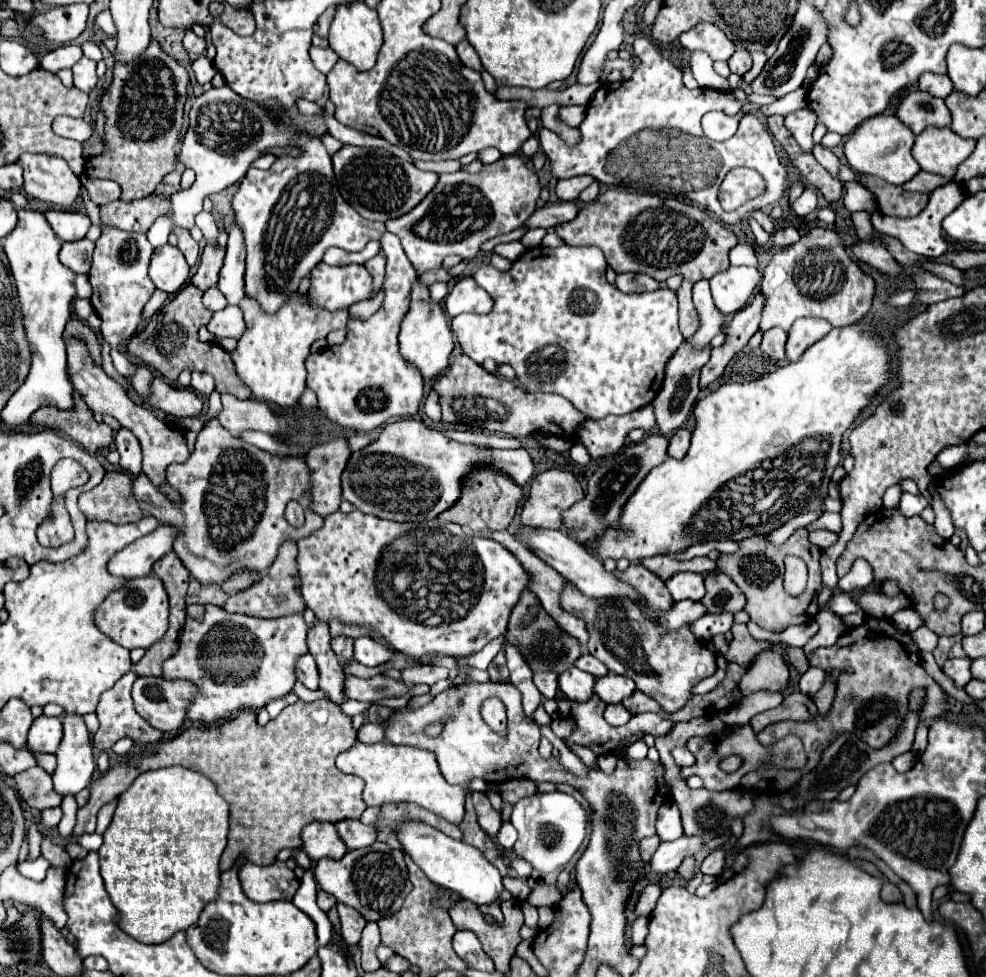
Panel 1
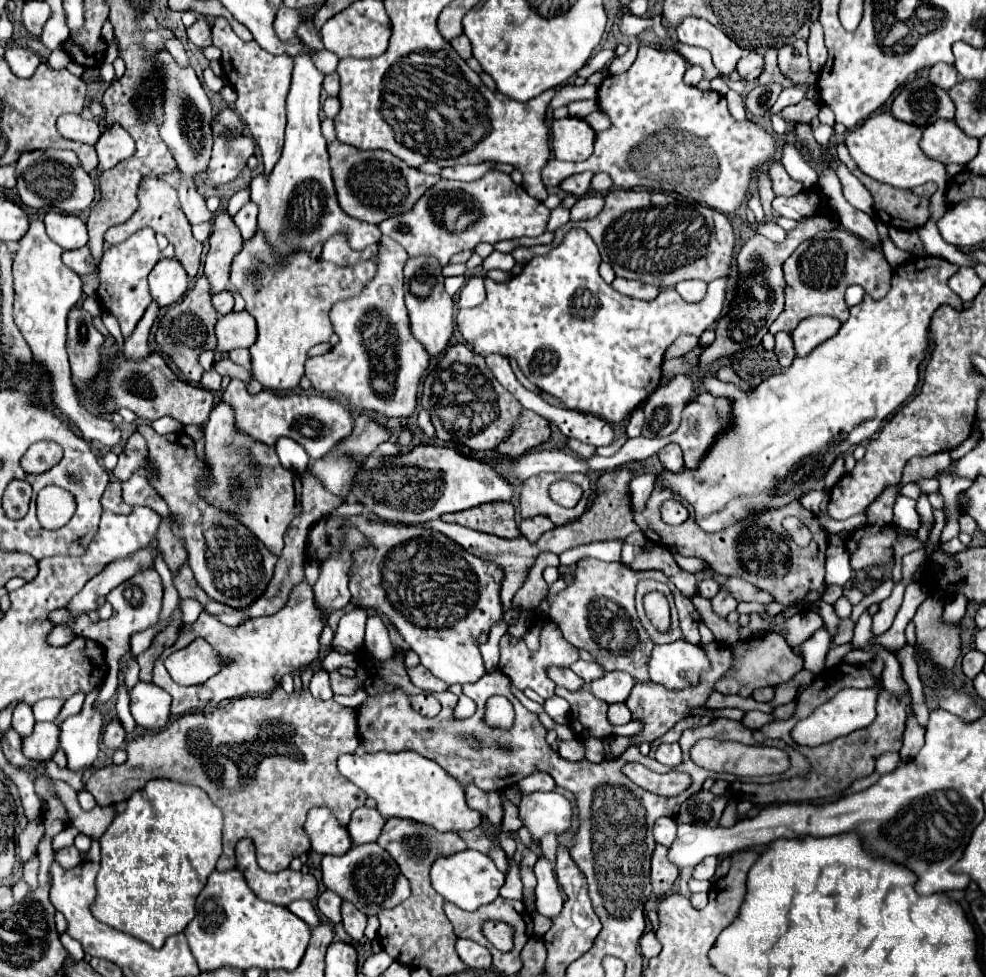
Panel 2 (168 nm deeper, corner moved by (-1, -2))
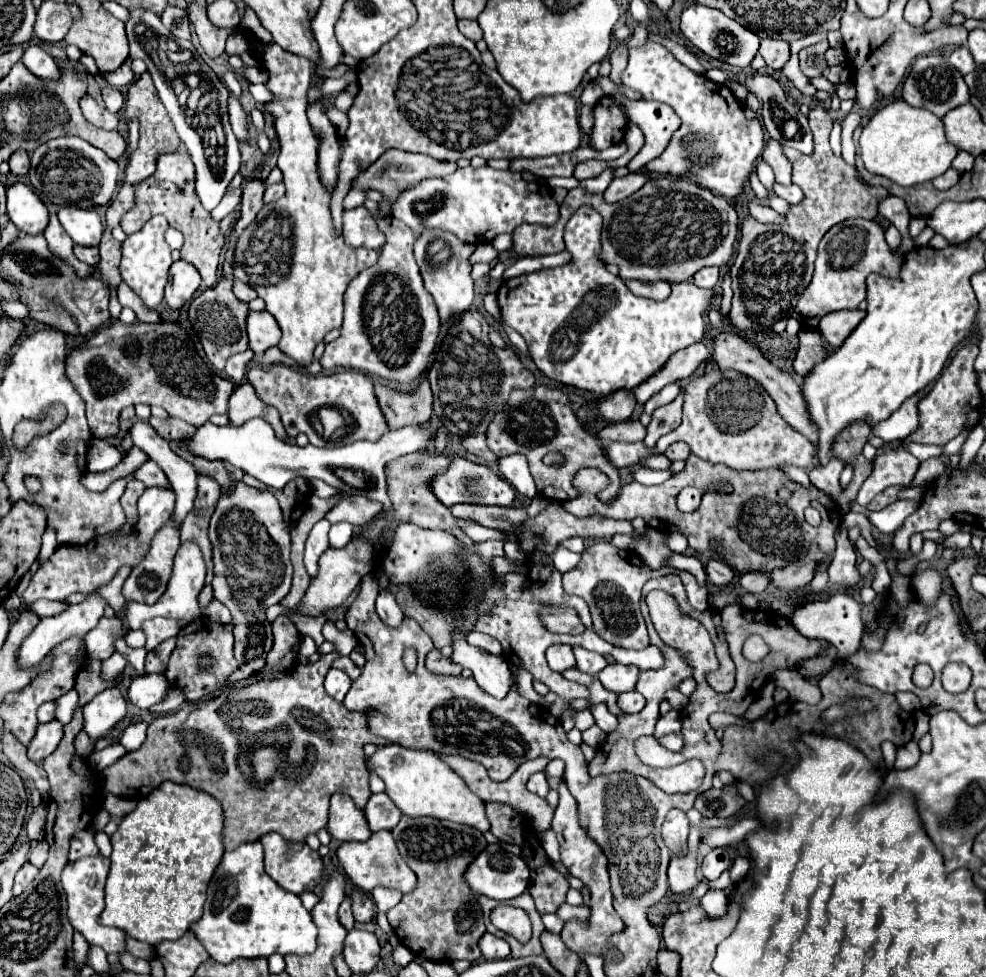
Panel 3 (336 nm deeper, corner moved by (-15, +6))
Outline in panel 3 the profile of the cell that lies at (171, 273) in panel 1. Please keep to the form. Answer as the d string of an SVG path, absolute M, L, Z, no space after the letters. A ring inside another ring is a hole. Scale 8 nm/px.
M178 259L170 267L170 279L166 285L166 303L170 309L180 309L194 297L200 287L200 273L184 259Z

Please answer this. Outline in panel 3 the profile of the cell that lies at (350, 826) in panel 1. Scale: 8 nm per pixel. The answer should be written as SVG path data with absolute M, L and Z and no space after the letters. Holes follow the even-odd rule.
M386 793L372 795L368 805L364 807L366 821L370 825L370 831L382 831L382 829L394 829L394 825L400 821L402 811L394 805L394 801Z

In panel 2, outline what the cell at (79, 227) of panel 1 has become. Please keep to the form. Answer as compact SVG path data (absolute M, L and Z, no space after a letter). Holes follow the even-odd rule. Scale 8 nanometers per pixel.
M46 213L44 217L46 231L52 241L56 241L62 249L78 249L88 243L86 223L76 215L62 215L62 213Z

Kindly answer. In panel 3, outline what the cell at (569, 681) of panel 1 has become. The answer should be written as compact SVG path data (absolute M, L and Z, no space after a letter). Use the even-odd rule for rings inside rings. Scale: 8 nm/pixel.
M552 645L552 647L548 647L546 659L548 659L550 669L558 671L558 673L576 667L576 659L574 659L574 653L572 653L572 647L568 647L568 645Z

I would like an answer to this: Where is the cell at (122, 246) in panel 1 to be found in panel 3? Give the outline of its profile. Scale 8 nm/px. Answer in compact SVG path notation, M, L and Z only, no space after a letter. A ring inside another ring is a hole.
M162 215L152 217L138 233L132 233L122 243L122 263L120 275L122 281L142 299L148 309L156 309L164 299L164 285L168 281L168 269L172 265L172 249L164 239L168 221Z

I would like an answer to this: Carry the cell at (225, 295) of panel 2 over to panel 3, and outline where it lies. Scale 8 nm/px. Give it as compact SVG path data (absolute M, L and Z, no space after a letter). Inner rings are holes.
M234 281L232 291L234 291L234 295L236 295L240 301L244 301L244 303L248 303L248 301L252 301L252 299L256 299L256 297L258 297L258 295L256 295L256 291L254 291L250 285L242 283L242 281Z

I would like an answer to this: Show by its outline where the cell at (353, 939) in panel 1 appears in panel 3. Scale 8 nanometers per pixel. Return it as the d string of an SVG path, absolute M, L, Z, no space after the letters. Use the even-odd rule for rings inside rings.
M356 889L352 893L352 911L354 911L354 919L356 921L362 921L362 923L368 923L374 919L374 913L376 913L376 905L372 901L372 897L360 889Z

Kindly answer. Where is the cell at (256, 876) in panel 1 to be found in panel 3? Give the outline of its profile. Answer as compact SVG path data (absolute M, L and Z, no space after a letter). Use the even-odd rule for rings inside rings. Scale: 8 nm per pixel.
M266 833L260 839L264 847L264 865L266 873L286 891L290 893L304 893L304 891L314 891L322 877L324 877L324 863L318 855L318 851L312 851L308 845L288 845L278 833Z

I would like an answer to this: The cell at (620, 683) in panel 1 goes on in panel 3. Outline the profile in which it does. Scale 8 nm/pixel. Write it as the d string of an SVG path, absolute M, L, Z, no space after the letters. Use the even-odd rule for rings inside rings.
M612 663L606 669L598 673L600 683L614 693L624 693L624 691L634 691L636 683L640 677L640 669L634 665L622 665L622 663Z

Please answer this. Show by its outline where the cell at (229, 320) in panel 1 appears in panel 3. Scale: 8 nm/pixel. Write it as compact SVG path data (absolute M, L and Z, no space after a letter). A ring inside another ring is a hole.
M250 311L246 319L246 333L248 347L254 353L264 353L268 347L278 345L280 341L280 327L268 311Z

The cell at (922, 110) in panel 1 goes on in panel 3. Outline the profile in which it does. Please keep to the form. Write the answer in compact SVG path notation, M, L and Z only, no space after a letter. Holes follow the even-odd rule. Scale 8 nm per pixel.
M932 53L932 55L918 57L918 61L912 65L912 71L908 73L902 87L902 97L912 107L922 107L932 111L936 117L944 117L954 107L968 103L970 93L964 83L964 77L956 73L956 69L952 69L948 59L940 53Z

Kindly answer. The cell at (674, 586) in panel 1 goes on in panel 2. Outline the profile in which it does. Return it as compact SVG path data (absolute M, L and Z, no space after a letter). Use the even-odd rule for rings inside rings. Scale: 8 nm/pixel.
M702 579L700 583L698 583L698 595L702 595L702 597L714 597L716 593L718 593L718 589L720 589L720 585L714 581L714 579Z

